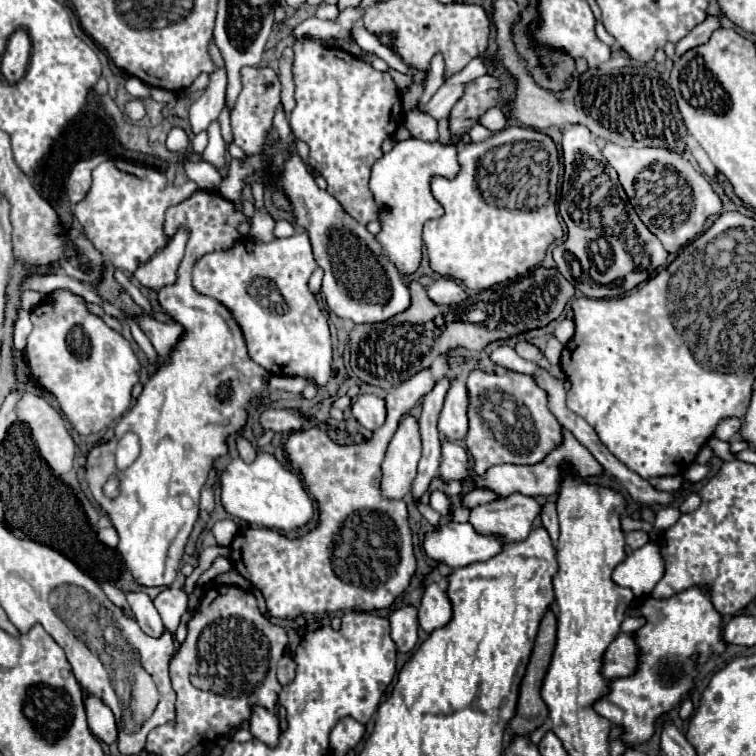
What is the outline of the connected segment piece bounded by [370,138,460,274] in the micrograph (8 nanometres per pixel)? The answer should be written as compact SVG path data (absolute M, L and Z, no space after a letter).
M408 138L396 142L388 154L374 162L370 190L378 206L388 208L380 212L382 232L376 234L376 240L386 248L400 274L412 274L418 270L422 260L422 226L426 220L440 218L444 214L444 208L432 196L430 180L434 176L454 178L458 172L458 146L442 144L440 140L426 142L420 138Z

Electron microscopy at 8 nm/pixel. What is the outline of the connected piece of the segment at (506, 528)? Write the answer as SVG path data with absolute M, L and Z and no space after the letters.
M510 494L472 508L468 522L478 534L498 536L502 542L520 542L530 534L538 514L540 504L534 498Z

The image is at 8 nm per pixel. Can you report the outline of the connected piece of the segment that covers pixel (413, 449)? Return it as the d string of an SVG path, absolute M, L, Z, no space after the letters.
M406 414L390 440L386 458L382 462L382 492L386 498L404 498L416 476L420 454L422 438L418 418Z

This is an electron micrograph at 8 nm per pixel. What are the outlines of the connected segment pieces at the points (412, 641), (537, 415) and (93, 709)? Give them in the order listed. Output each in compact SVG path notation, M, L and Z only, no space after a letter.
M408 604L398 608L390 616L392 626L392 640L396 642L400 652L410 652L418 642L418 610L416 606Z
M472 370L466 380L470 404L468 404L468 420L470 430L466 434L468 454L474 458L474 472L482 474L486 468L494 464L536 464L540 462L558 442L560 442L560 422L548 408L548 392L536 384L532 374L518 374L514 370L504 372L484 372Z
M88 696L86 698L86 714L88 714L88 726L94 732L94 736L104 744L114 744L118 740L118 730L114 722L114 714L108 706L104 706L98 698Z

